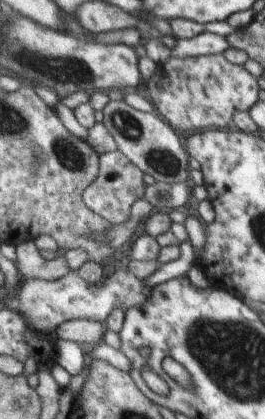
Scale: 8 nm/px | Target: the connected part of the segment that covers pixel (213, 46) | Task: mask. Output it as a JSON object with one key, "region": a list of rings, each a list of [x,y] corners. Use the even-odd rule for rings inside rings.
{"region":[[[201,32],[192,38],[177,39],[171,57],[197,57],[223,53],[230,48],[229,41],[217,33]]]}

